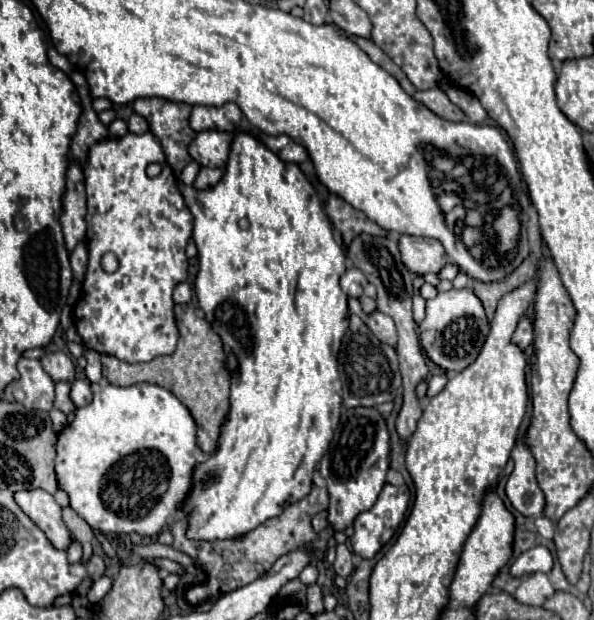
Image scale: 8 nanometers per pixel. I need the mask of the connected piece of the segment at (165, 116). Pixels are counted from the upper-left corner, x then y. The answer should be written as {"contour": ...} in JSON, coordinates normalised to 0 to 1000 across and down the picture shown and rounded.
{"contour":[[[234,158],[234,161],[224,165],[224,174],[227,174],[231,184],[237,184],[251,197],[254,213],[271,226],[281,261],[291,271],[291,277],[305,281],[305,274],[322,261],[315,235],[328,223],[328,213],[318,203],[322,171],[318,168],[298,168],[298,165],[288,165],[288,161],[278,161],[278,158]]]}

